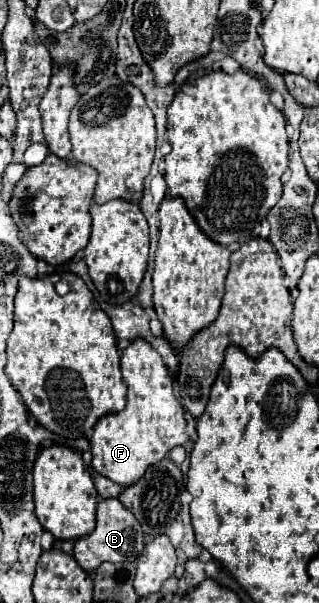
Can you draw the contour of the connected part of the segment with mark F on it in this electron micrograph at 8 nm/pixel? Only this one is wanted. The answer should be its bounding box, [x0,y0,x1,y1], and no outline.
[90,338,188,486]

